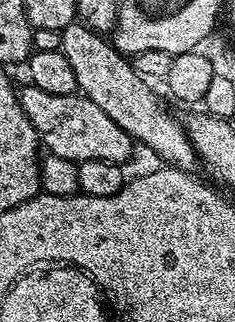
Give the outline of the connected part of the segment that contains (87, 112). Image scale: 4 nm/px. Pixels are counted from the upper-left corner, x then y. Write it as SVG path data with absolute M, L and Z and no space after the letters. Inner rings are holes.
M27 83L25 87L26 89L21 89L20 92L22 109L24 114L28 114L28 122L32 122L41 147L49 155L68 158L78 164L89 160L120 165L127 163L126 159L133 154L134 148L136 149L135 141L131 140L124 130L120 130L120 126L116 126L116 122L112 122L112 118L108 118L108 114L104 114L104 110L100 110L100 106L96 106L96 102L92 102L87 96L81 94L48 94L31 83Z

